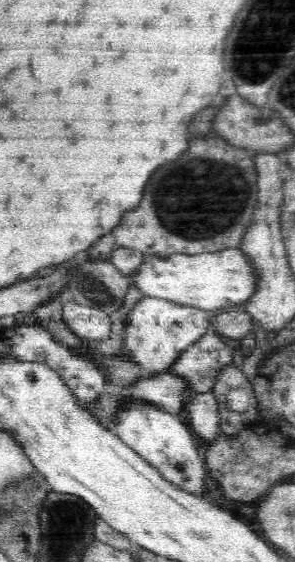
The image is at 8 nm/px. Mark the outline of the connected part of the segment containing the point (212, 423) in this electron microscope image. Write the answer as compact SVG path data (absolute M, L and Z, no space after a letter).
M210 391L195 394L186 403L189 423L191 423L192 433L195 437L203 437L208 442L218 438L221 433L218 404Z

